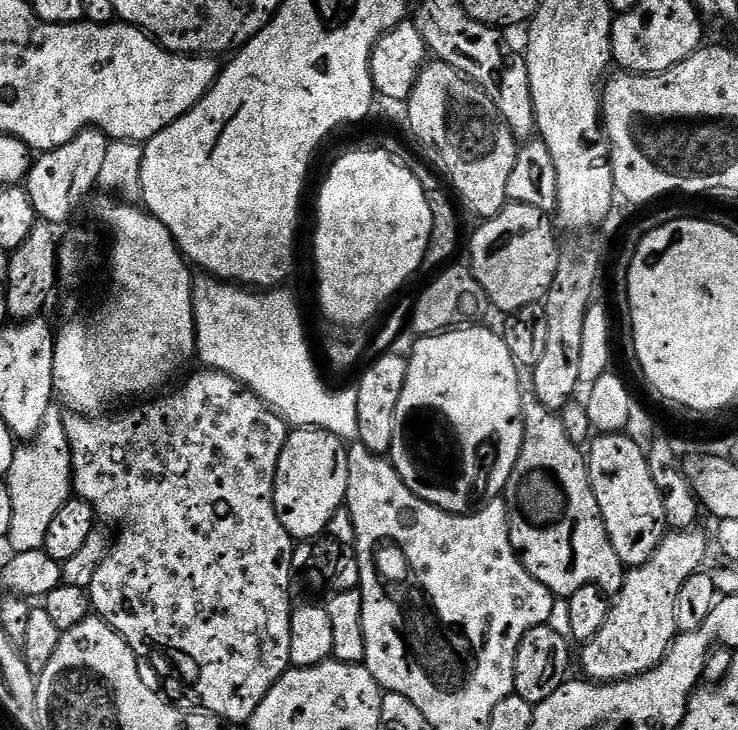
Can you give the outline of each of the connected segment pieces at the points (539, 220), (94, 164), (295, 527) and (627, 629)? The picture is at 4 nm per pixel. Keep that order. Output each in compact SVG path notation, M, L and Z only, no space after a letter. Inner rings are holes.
M507 203L497 216L489 216L472 236L470 267L478 286L486 290L493 309L511 314L547 296L558 270L560 248L556 244L557 229L552 229L549 213L534 210L534 206Z
M83 128L78 135L70 138L66 146L58 146L49 152L39 153L32 161L32 167L28 169L26 177L26 187L30 194L30 202L34 202L34 210L37 217L45 224L61 226L80 208L80 203L91 194L92 188L97 187L102 166L106 155L106 146L110 143L108 135L99 132L96 128Z
M296 428L289 431L288 441L282 450L282 458L278 458L276 471L276 513L285 530L291 534L293 541L312 542L316 535L323 533L328 525L337 519L336 511L346 504L346 478L348 477L348 448L345 441L333 432L321 428Z
M672 530L654 550L650 562L631 569L625 575L622 590L615 593L602 630L594 634L578 652L578 668L593 682L628 680L658 666L670 650L678 633L674 622L674 602L678 590L695 572L705 567L708 540L697 530Z

